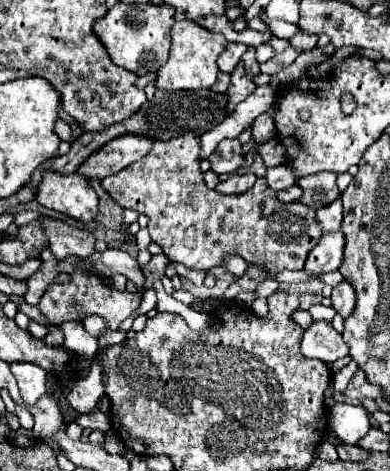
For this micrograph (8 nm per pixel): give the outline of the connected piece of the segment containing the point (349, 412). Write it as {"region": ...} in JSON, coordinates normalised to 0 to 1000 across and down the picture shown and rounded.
{"region":[[[862,856],[846,868],[841,902],[877,932],[877,941],[913,945],[944,919],[944,911],[949,911],[944,873],[928,860]]]}

